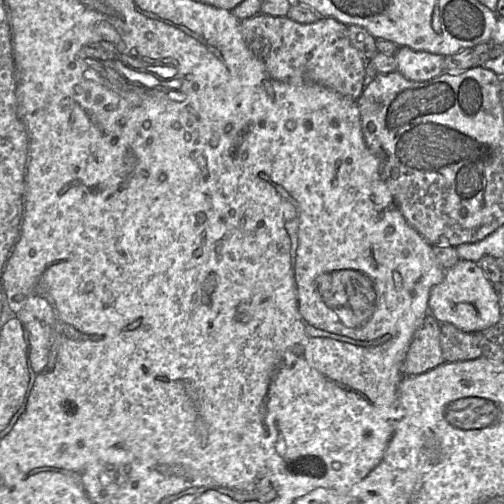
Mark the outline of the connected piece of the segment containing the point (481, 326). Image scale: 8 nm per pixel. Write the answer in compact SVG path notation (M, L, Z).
M464 259L446 269L443 280L431 289L428 305L429 313L440 324L450 323L464 332L484 330L500 319L500 307L493 284L476 262Z

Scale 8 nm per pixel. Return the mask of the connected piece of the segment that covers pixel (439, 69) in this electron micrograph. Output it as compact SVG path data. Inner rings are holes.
M399 47L394 57L397 62L396 71L412 81L424 82L444 72L443 55Z

